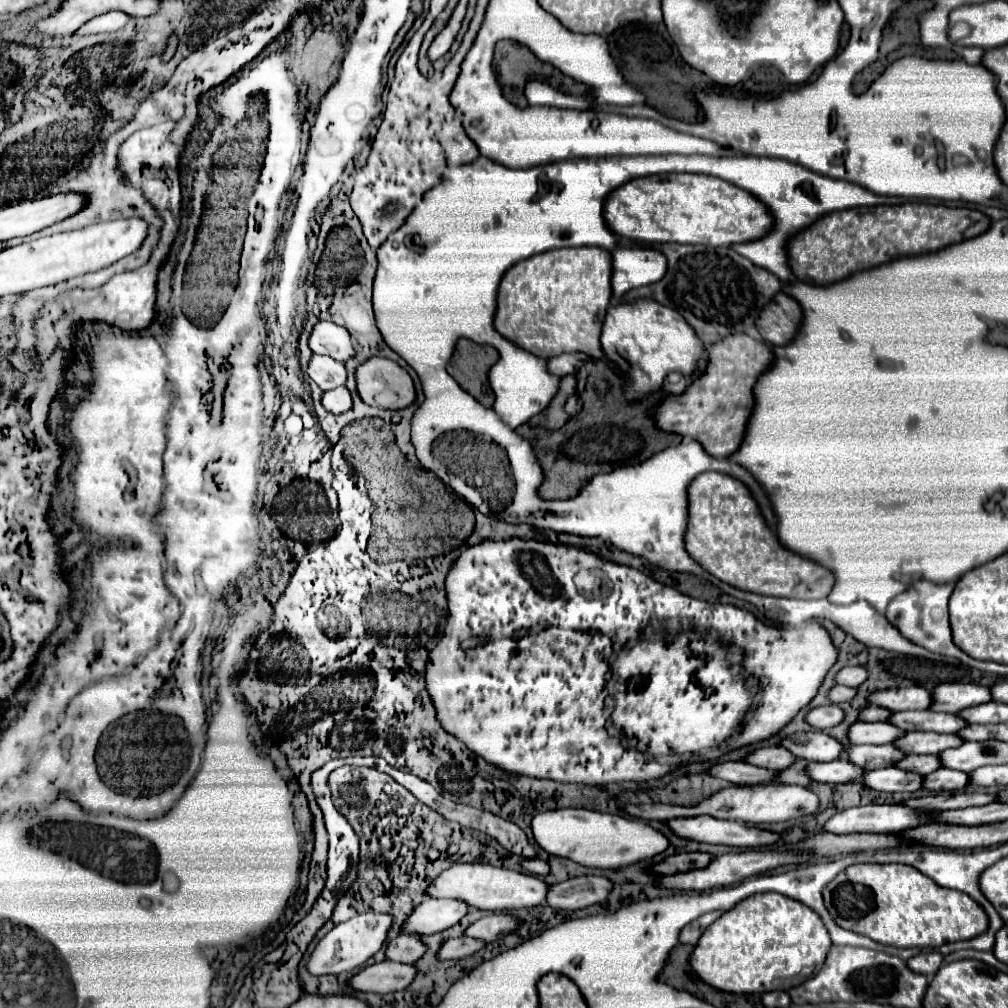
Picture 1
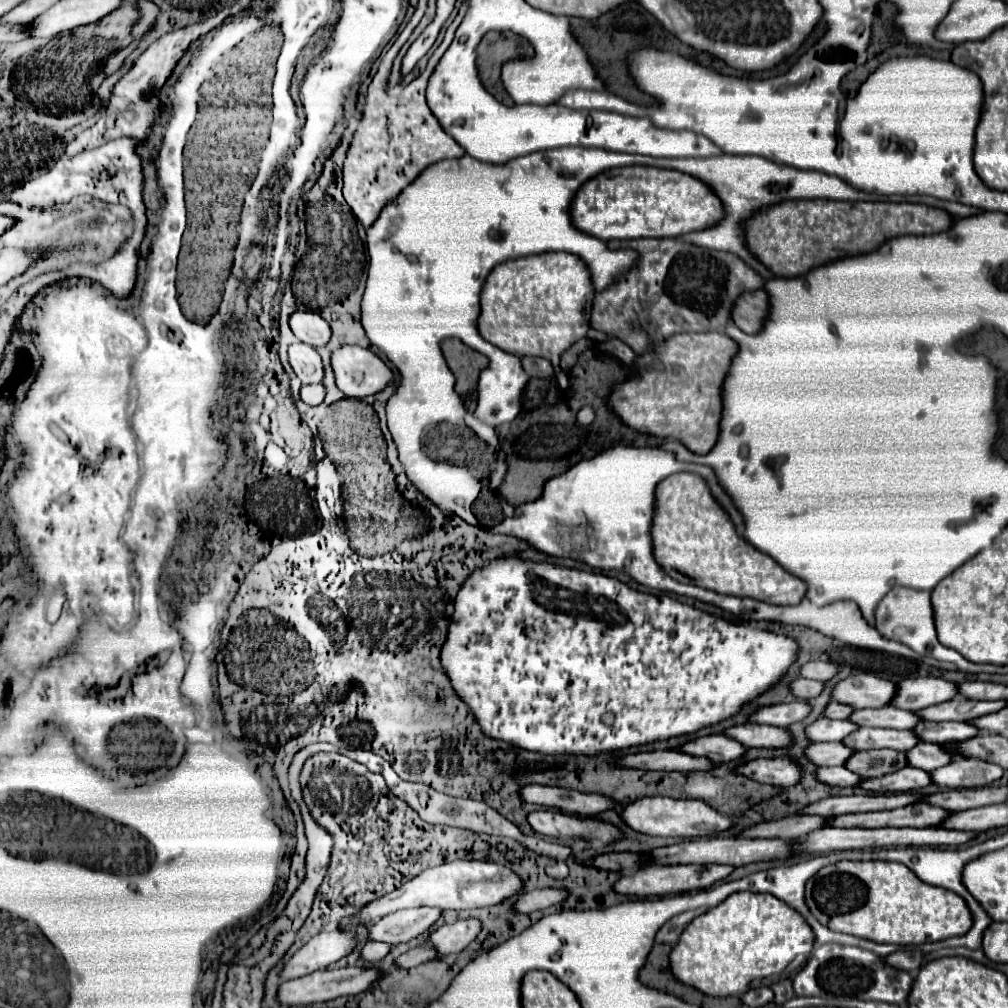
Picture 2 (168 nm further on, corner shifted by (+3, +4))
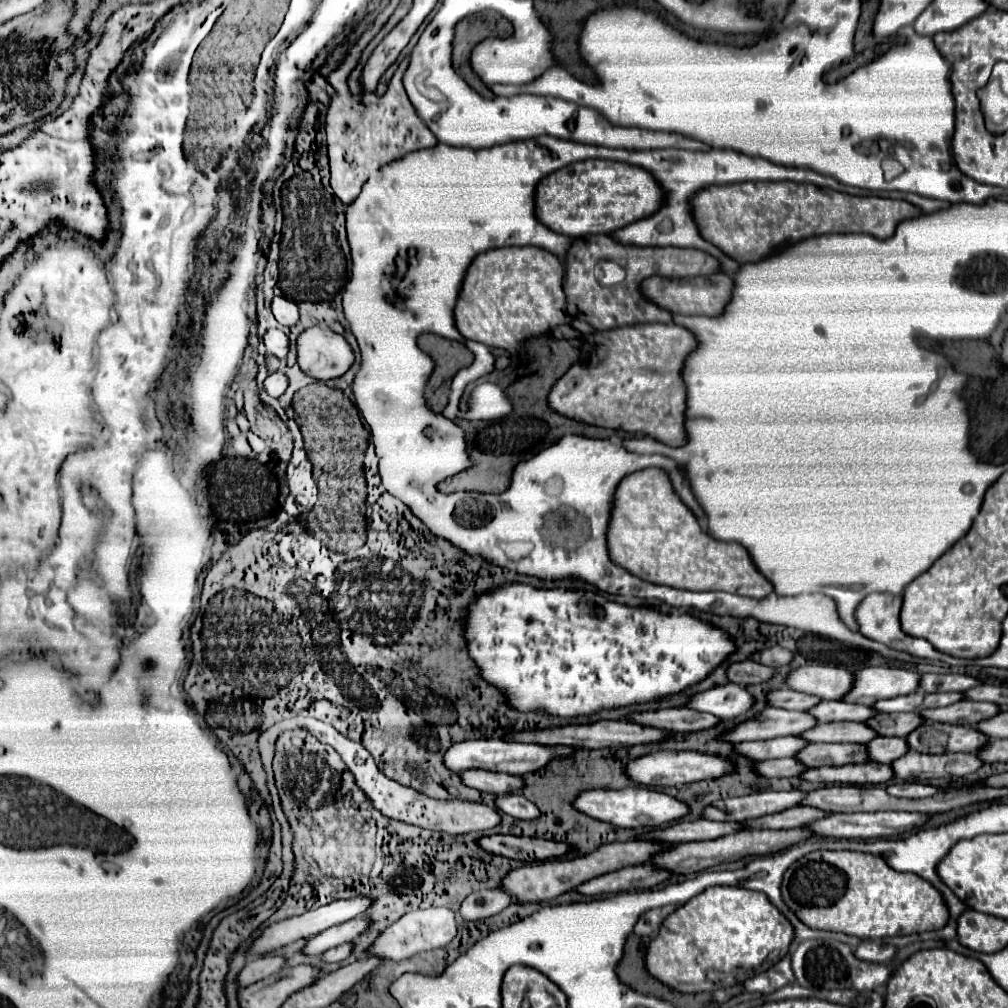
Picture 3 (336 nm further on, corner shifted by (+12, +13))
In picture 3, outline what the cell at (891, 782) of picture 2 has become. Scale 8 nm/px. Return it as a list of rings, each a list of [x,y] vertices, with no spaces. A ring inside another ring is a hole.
[[[849,763],[839,767],[805,769],[799,779],[813,783],[887,783],[893,779],[893,769],[881,763]]]

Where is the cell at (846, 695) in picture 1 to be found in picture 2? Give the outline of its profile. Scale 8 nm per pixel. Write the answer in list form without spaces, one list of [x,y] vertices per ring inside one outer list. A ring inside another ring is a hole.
[[[798,678],[792,682],[792,694],[796,698],[802,698],[802,700],[808,700],[808,698],[816,698],[820,696],[824,690],[824,684],[822,682],[816,682],[816,680],[808,680],[808,678]]]

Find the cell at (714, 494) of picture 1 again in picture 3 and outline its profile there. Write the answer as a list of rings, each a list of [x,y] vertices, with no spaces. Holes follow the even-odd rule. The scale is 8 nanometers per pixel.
[[[655,467],[635,471],[617,485],[607,543],[613,563],[649,583],[685,591],[727,591],[755,599],[773,591],[773,585],[755,569],[745,547],[717,541],[699,529],[693,513],[675,495],[667,473]]]

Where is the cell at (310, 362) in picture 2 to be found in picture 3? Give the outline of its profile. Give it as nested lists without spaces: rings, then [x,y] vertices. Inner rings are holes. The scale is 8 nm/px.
[[[267,329],[263,333],[263,343],[265,343],[265,347],[267,347],[269,353],[273,353],[279,359],[285,359],[289,339],[287,339],[287,335],[281,329]]]

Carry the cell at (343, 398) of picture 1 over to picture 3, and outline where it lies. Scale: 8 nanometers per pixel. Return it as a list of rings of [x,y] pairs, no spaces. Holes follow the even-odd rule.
[[[281,371],[271,373],[271,375],[265,379],[265,383],[263,383],[263,391],[265,391],[267,395],[271,395],[271,397],[283,395],[285,389],[287,389],[287,377],[285,377]]]

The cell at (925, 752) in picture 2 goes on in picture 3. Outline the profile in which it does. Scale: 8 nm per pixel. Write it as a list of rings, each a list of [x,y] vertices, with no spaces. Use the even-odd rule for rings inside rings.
[[[877,737],[865,743],[865,747],[867,747],[869,761],[875,761],[875,763],[891,763],[893,759],[909,751],[905,739],[901,737]]]

